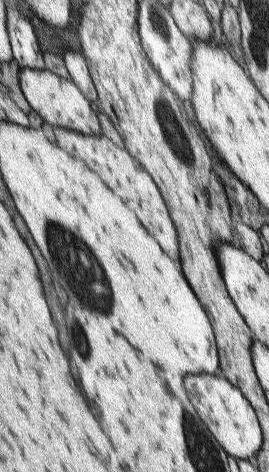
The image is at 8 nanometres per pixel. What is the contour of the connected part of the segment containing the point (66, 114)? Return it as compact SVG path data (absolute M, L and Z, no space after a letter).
M21 69L19 81L31 107L40 113L44 122L50 123L53 127L69 129L85 136L100 136L102 129L98 123L98 117L94 109L88 103L88 97L71 80L64 79L59 74L52 73L51 70Z

